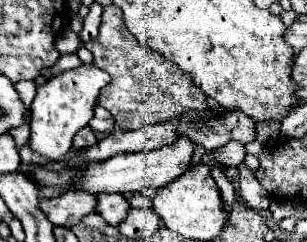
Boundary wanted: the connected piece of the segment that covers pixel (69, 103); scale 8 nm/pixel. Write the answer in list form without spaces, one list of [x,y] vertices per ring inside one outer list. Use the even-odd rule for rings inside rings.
[[[79,65],[75,69],[63,71],[47,79],[37,87],[37,95],[31,103],[31,137],[29,145],[33,151],[41,153],[47,159],[63,159],[63,155],[71,149],[73,135],[83,129],[93,119],[93,109],[99,99],[101,87],[109,83],[109,73],[101,71],[95,65]]]

